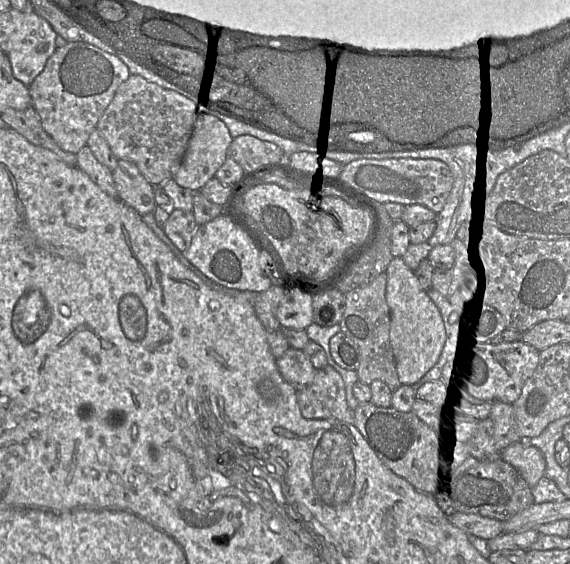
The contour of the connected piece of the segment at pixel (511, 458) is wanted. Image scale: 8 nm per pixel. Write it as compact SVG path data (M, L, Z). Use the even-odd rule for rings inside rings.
M521 440L505 447L501 450L501 458L518 470L530 488L545 475L544 455L528 441Z

